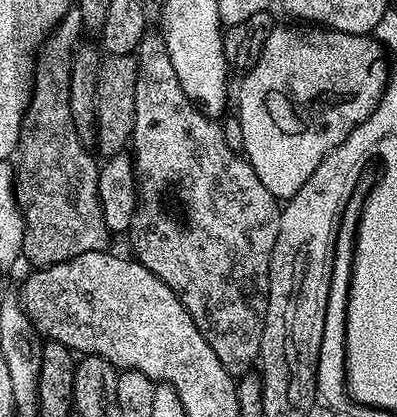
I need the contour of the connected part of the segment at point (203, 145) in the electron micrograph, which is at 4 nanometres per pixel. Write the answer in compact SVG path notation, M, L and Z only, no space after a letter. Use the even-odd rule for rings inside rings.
M149 31L145 33L135 58L138 67L138 83L134 87L134 115L136 118L132 128L130 153L134 158L135 169L142 169L144 197L146 199L136 199L136 210L133 213L133 219L126 232L126 237L132 240L132 249L136 252L133 253L135 260L148 268L158 279L162 279L162 283L166 283L166 287L170 287L170 291L174 291L174 295L178 295L182 307L186 307L186 311L194 319L194 327L198 327L198 331L202 331L202 339L206 339L206 343L210 343L210 347L214 350L214 355L218 355L222 367L226 367L226 371L233 375L253 372L260 356L263 323L266 319L267 307L270 304L268 272L270 271L270 259L274 251L274 243L278 239L278 231L280 230L281 202L274 195L270 195L270 191L266 191L266 187L262 187L262 179L258 179L258 175L254 175L248 160L226 145L221 126L208 114L200 112L200 108L188 98L186 91L182 91L182 83L178 83L178 75L174 75L174 63L170 63L166 43L159 32ZM146 129L154 133L152 139L150 139L150 135L146 135L148 133ZM150 141L158 147L158 151L160 151L160 147L164 151L168 151L168 147L170 147L170 151L172 149L174 151L172 153L152 153L152 155L148 153L146 155L144 145L150 143Z

